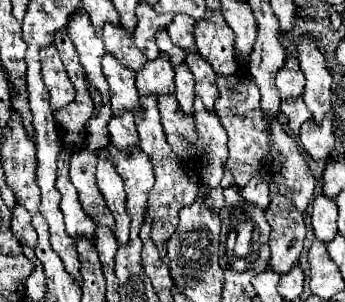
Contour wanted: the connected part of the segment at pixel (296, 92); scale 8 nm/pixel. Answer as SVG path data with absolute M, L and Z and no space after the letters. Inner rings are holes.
M288 57L284 67L276 73L276 87L280 91L282 101L292 101L302 97L304 93L304 75L300 73L298 61L294 57Z

